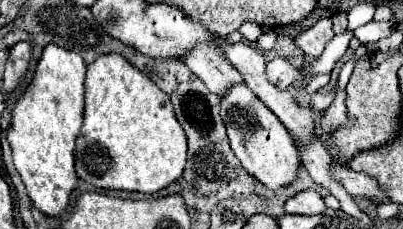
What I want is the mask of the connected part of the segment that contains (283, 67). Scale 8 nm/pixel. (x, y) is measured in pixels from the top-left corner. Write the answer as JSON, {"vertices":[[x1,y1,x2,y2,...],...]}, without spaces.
{"vertices":[[274,58,274,60,270,60,268,64,266,64,266,76,268,76,268,80,276,88,280,88,280,90,286,90,298,76,302,76,306,70,302,68,302,70,296,70,296,66,294,64,290,64,288,60,284,60,284,58]]}

